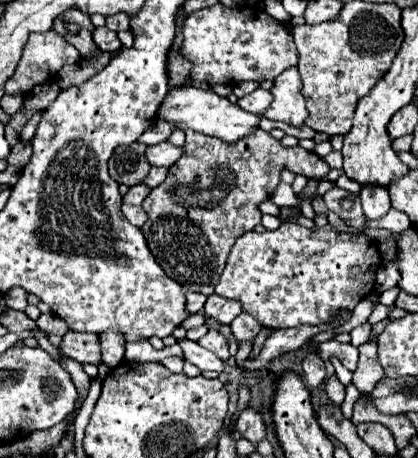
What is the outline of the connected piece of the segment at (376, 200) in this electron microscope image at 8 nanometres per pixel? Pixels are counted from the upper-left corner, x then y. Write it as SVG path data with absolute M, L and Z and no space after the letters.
M378 186L362 188L360 198L362 198L364 216L368 220L380 220L390 210L390 196L388 196L386 188L378 188Z

